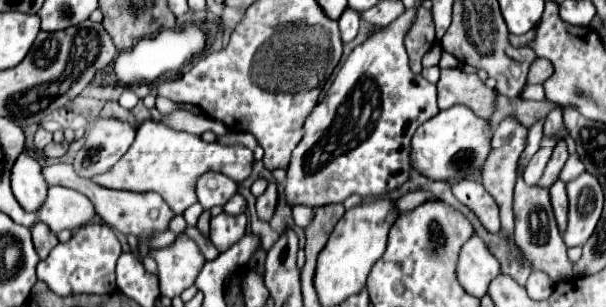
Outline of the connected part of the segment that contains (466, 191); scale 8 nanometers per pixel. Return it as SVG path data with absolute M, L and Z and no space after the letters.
M455 180L451 190L459 202L471 208L489 232L499 232L499 206L479 180Z

